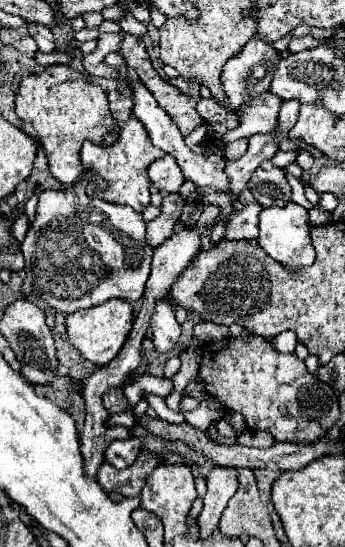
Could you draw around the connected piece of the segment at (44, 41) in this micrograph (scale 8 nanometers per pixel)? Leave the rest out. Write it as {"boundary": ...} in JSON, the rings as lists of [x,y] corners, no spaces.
{"boundary":[[[30,23],[30,25],[28,25],[28,31],[30,31],[30,35],[34,37],[34,41],[38,43],[38,49],[40,49],[42,53],[54,53],[54,51],[56,51],[54,35],[52,35],[52,31],[50,31],[46,25]]]}

